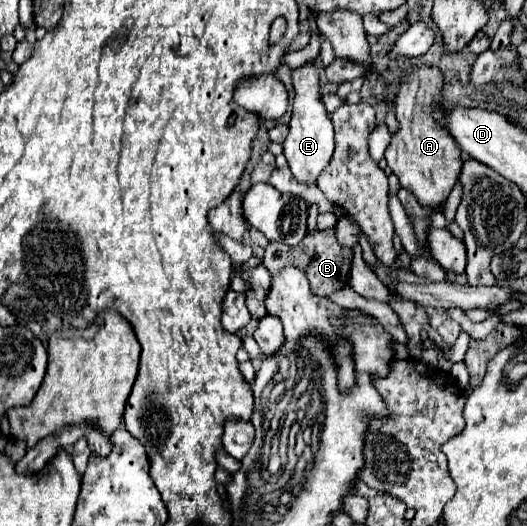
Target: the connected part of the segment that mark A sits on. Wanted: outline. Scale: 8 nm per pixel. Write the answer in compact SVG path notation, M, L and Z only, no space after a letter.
M413 66L407 80L403 82L401 90L395 94L397 110L395 116L401 124L399 132L393 136L385 160L391 172L399 178L401 186L409 190L417 202L425 208L439 210L449 192L453 190L459 172L461 172L461 150L457 148L455 140L449 132L433 120L431 108L441 102L441 72L437 66Z

